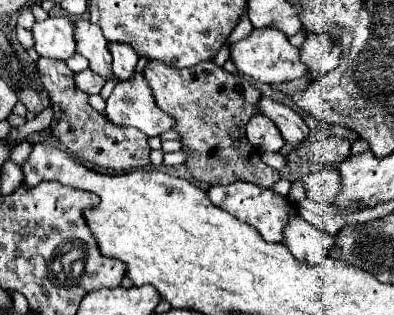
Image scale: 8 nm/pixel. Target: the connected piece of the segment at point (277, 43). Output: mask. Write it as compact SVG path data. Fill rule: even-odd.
M263 27L263 29L253 29L249 37L237 41L231 47L231 59L235 63L235 67L251 77L257 83L267 83L267 85L277 85L277 83L285 83L285 81L293 81L299 79L307 73L307 67L301 63L299 59L299 49L293 47L287 37L273 29L273 27Z

